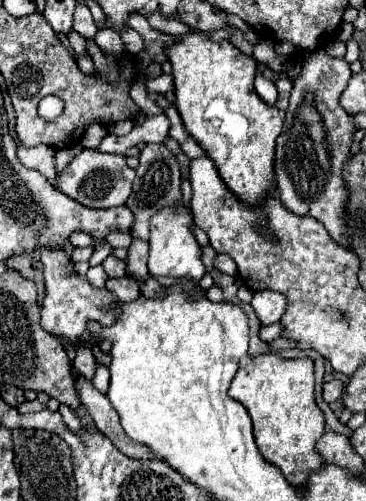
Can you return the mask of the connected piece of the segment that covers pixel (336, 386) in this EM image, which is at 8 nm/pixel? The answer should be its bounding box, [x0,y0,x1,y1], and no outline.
[324,379,344,403]

